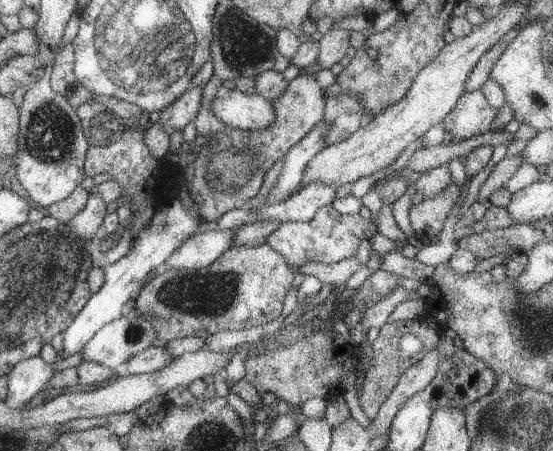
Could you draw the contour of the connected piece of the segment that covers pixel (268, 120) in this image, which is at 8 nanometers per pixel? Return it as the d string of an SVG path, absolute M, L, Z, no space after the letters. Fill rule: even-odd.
M236 87L225 97L214 97L211 109L218 121L243 131L259 131L274 125L272 102L260 95L243 93Z

